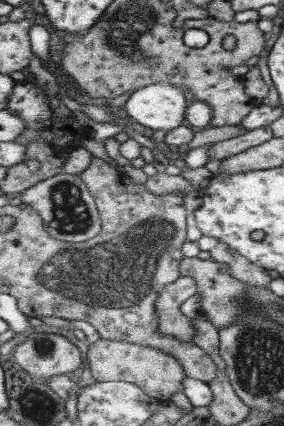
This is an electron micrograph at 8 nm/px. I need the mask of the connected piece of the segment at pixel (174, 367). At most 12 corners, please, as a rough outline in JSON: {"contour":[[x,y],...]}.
{"contour":[[98,339],[98,382],[136,383],[162,400],[185,392],[184,367],[154,346]]}

